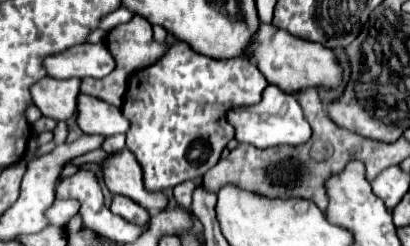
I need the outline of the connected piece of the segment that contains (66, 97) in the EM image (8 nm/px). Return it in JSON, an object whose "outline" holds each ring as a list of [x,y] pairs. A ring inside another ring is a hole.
{"outline":[[[43,78],[31,86],[31,100],[43,116],[53,120],[67,120],[75,114],[79,94],[79,78],[55,80]]]}

